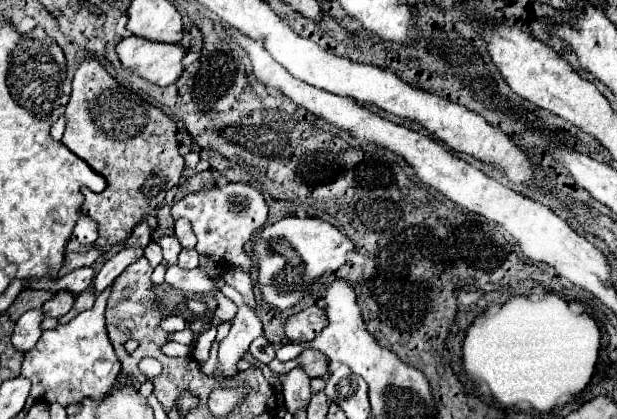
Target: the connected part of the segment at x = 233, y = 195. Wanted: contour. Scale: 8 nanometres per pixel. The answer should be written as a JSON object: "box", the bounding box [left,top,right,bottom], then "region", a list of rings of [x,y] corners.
{"box":[172,182,268,272],"region":[[[236,182],[236,184],[228,184],[224,188],[214,186],[212,190],[198,190],[198,192],[184,196],[182,200],[178,200],[172,206],[172,218],[190,220],[194,234],[198,238],[196,250],[200,254],[214,258],[222,266],[226,266],[226,264],[240,266],[248,272],[252,266],[252,260],[244,254],[244,244],[250,242],[252,236],[264,226],[264,222],[268,218],[268,206],[264,202],[264,196],[258,190],[254,190],[248,184]]]}

